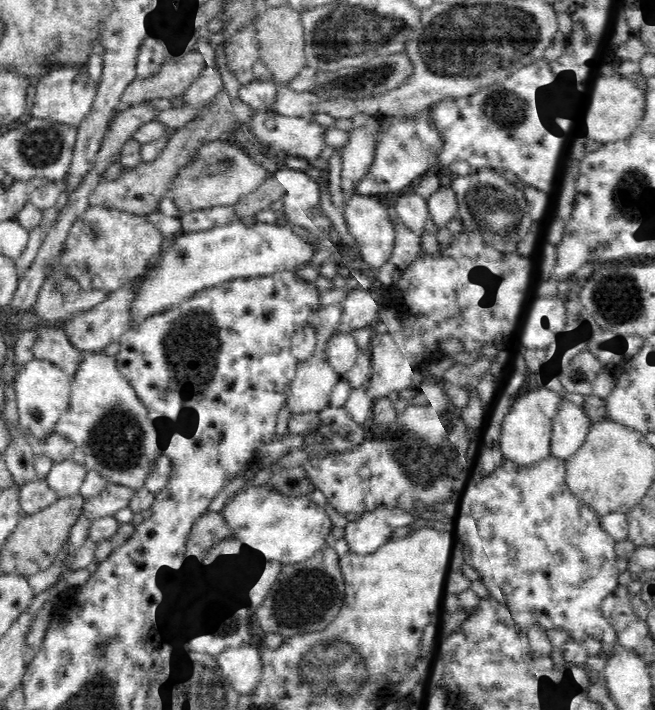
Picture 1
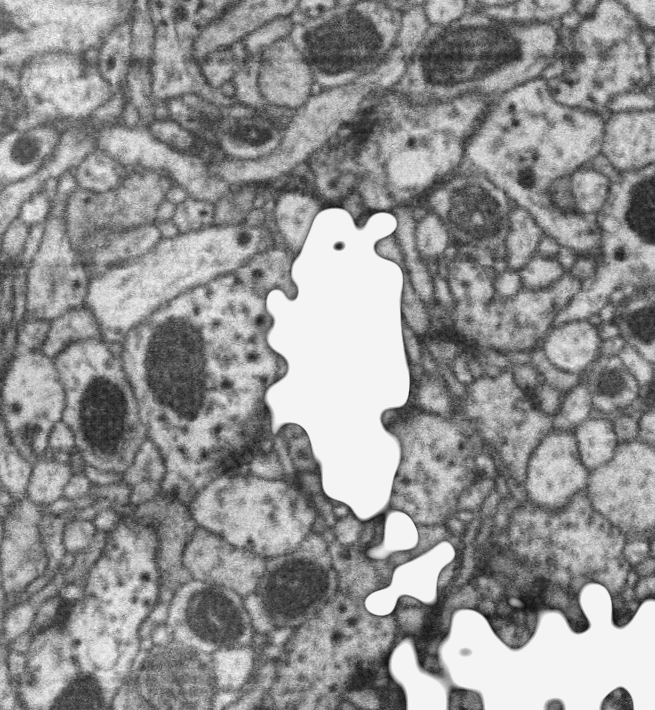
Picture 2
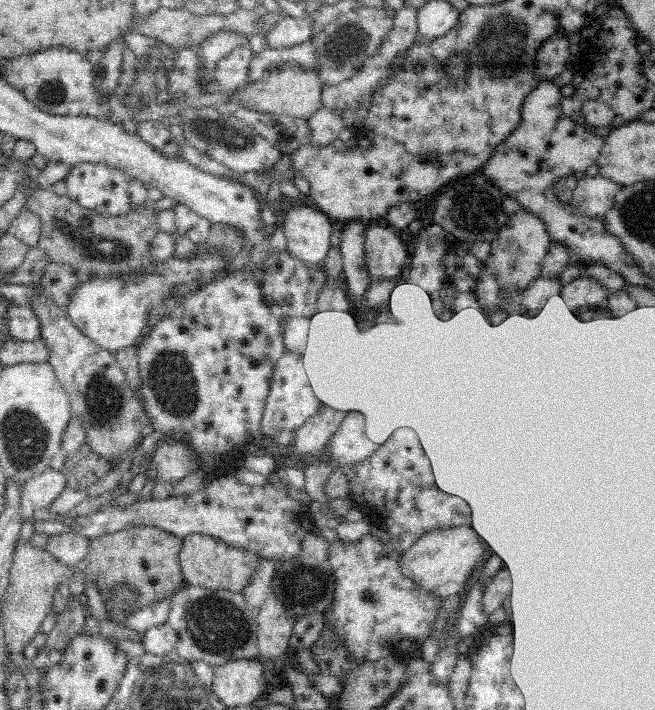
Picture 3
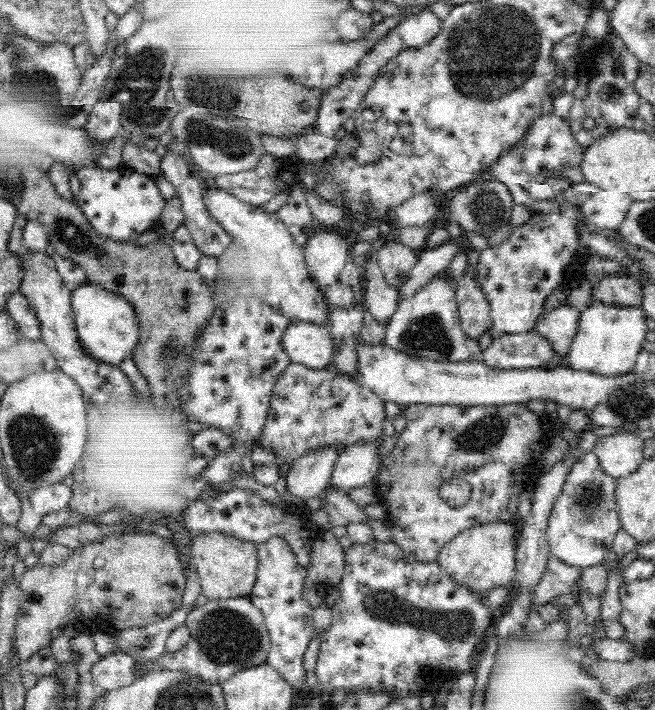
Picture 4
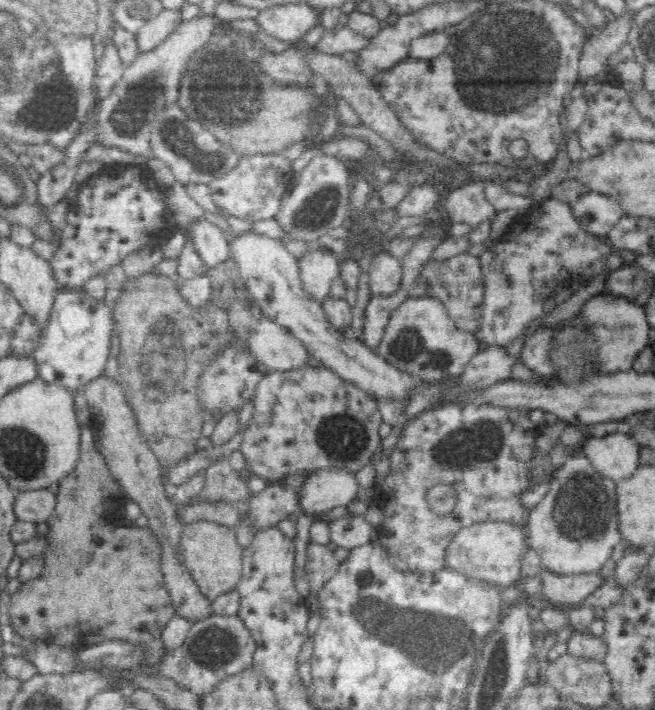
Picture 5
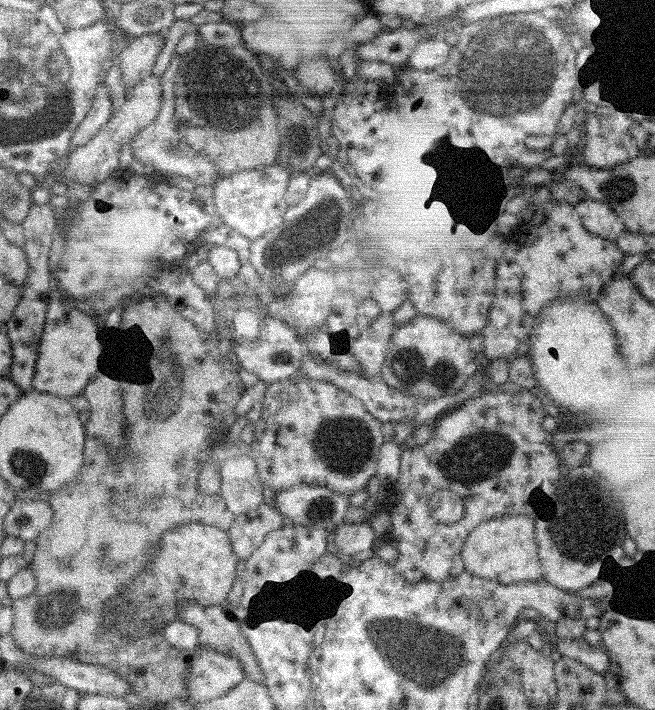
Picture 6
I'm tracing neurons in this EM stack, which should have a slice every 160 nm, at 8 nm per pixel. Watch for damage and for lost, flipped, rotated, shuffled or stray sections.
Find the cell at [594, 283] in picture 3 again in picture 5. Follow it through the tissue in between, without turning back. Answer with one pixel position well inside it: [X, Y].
[634, 283]

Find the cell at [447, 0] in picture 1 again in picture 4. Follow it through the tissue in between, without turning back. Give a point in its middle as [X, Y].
[417, 32]

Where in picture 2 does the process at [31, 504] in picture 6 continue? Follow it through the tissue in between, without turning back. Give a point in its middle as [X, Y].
[48, 479]

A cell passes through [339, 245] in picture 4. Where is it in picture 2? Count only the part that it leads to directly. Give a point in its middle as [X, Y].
[301, 219]

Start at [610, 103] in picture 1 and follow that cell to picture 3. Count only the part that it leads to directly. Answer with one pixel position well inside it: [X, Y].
[636, 153]

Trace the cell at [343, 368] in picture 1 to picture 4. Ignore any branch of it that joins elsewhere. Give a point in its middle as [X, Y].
[305, 344]

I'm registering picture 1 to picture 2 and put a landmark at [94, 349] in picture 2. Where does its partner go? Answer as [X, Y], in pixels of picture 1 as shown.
[105, 360]

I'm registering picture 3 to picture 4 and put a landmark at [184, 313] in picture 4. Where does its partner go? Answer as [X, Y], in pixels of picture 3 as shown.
[172, 312]

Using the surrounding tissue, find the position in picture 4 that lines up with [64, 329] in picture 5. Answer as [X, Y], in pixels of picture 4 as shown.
[76, 330]

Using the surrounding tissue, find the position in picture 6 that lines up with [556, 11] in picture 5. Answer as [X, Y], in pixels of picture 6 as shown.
[556, 11]

